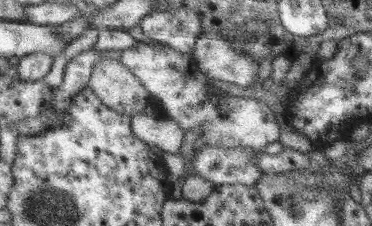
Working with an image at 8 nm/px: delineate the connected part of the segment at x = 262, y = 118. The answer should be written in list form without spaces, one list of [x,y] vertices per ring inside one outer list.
[[[137,41],[125,50],[89,49],[73,56],[63,69],[59,96],[65,94],[67,102],[72,101],[79,90],[89,82],[94,64],[104,59],[115,59],[123,63],[136,76],[148,92],[149,102],[155,100],[167,118],[179,124],[184,132],[199,124],[202,147],[223,149],[241,148],[262,151],[265,145],[278,141],[279,131],[272,111],[263,101],[247,97],[229,96],[217,89],[206,74],[193,63],[192,57],[177,52],[164,44],[153,46]]]

